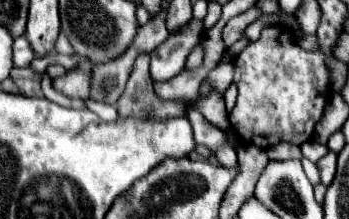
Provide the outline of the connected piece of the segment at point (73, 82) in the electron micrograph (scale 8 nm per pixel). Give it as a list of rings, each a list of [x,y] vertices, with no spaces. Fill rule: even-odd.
[[[67,71],[63,77],[53,79],[53,89],[71,99],[87,99],[89,75],[85,71]]]

